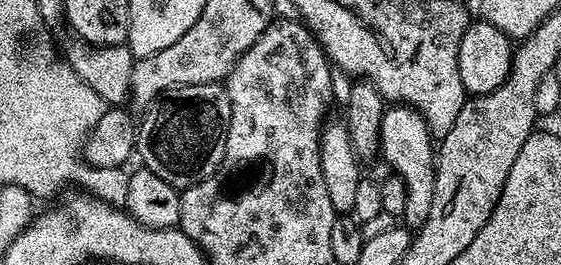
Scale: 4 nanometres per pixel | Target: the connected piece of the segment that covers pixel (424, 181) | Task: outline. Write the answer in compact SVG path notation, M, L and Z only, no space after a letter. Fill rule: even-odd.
M405 106L387 107L384 118L380 122L380 138L382 147L380 149L381 159L386 159L389 171L399 176L406 184L406 205L402 211L401 219L405 227L411 230L422 228L428 222L428 214L432 211L432 194L434 193L434 166L436 163L436 144L430 135L430 128L426 119L414 108Z

